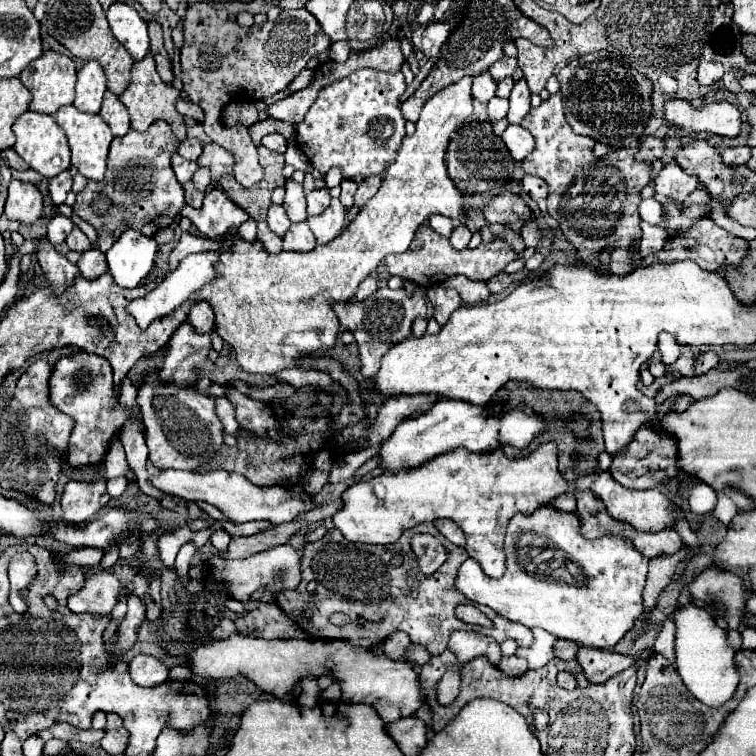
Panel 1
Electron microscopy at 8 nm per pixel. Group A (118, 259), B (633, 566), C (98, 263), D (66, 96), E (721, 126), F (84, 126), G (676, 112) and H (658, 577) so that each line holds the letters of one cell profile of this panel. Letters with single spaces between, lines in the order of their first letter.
A
B
C
D
E G
F
H

